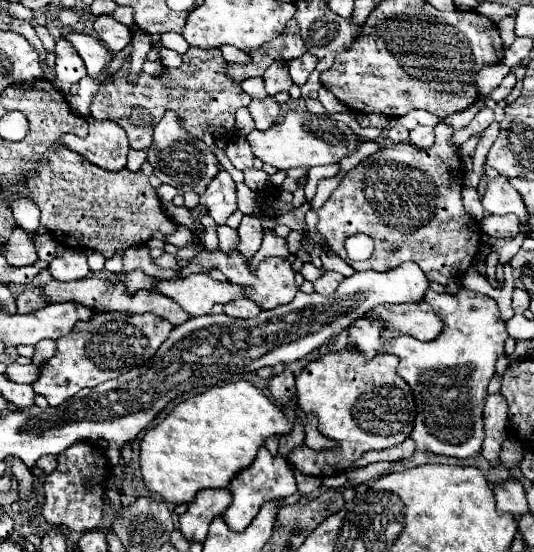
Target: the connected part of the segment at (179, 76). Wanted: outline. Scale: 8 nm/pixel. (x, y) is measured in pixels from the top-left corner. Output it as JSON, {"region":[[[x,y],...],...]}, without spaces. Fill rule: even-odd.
{"region":[[[190,47],[190,55],[186,57],[190,57],[190,63],[184,67],[198,67],[198,79],[184,73],[182,69],[164,69],[156,77],[140,73],[134,85],[128,79],[108,79],[98,87],[92,99],[92,117],[116,121],[126,131],[132,149],[150,147],[152,129],[166,111],[178,113],[180,121],[184,121],[184,127],[194,137],[202,137],[206,129],[212,129],[216,137],[232,137],[234,113],[238,107],[246,107],[252,101],[252,97],[246,95],[238,83],[230,83],[224,77],[224,69],[228,63],[222,59],[220,49]]]}

